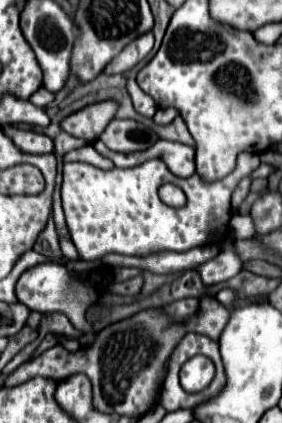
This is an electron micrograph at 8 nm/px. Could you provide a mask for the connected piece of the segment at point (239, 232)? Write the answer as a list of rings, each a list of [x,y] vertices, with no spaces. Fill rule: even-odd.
[[[233,216],[229,222],[229,228],[235,238],[253,238],[255,236],[255,226],[251,216]]]

